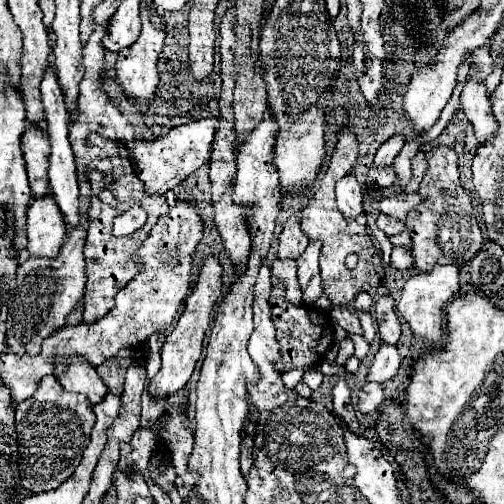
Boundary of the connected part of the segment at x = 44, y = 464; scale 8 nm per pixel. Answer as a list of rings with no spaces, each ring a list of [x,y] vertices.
[[[46,375],[42,383],[38,385],[38,391],[30,399],[18,403],[14,415],[16,415],[14,425],[18,431],[18,451],[14,451],[14,479],[20,479],[16,473],[26,473],[30,493],[48,491],[48,489],[62,485],[78,467],[78,461],[86,449],[86,443],[90,441],[94,413],[92,413],[90,403],[86,403],[86,397],[64,391],[54,375]]]

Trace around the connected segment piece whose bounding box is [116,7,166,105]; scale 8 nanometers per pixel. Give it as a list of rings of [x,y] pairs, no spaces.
[[[142,7],[140,9],[142,33],[140,33],[138,41],[132,47],[126,47],[126,51],[120,51],[118,53],[118,61],[116,61],[116,79],[118,79],[118,83],[124,87],[124,91],[132,99],[136,99],[142,105],[150,103],[152,97],[154,97],[154,89],[158,85],[158,69],[156,69],[156,63],[158,63],[158,55],[162,51],[164,37],[166,37],[166,31],[154,27],[154,23],[150,21],[150,9],[152,7]]]

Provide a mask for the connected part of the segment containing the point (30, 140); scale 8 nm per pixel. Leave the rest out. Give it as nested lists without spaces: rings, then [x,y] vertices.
[[[28,127],[22,135],[22,151],[26,159],[26,171],[28,171],[32,195],[40,199],[50,191],[50,185],[48,185],[50,143],[44,129]]]

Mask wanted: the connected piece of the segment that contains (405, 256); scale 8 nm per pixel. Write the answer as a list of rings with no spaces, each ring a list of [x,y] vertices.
[[[406,247],[394,249],[394,251],[392,251],[392,267],[398,269],[398,271],[412,269],[412,267],[414,267],[414,259],[412,259],[412,255],[410,255],[410,249],[406,249]]]

